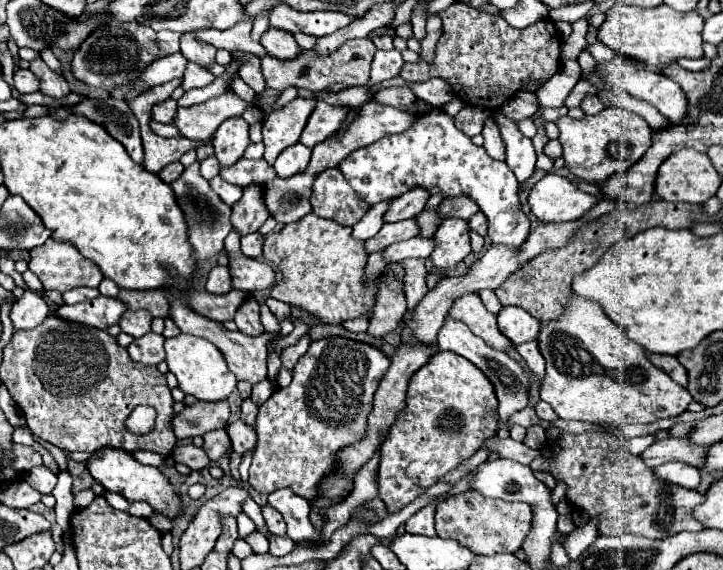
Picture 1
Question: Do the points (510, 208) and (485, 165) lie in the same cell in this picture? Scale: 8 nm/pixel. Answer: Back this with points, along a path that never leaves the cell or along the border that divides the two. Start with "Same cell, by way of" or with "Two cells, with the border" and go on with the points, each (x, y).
Same cell, by way of (502, 204)

